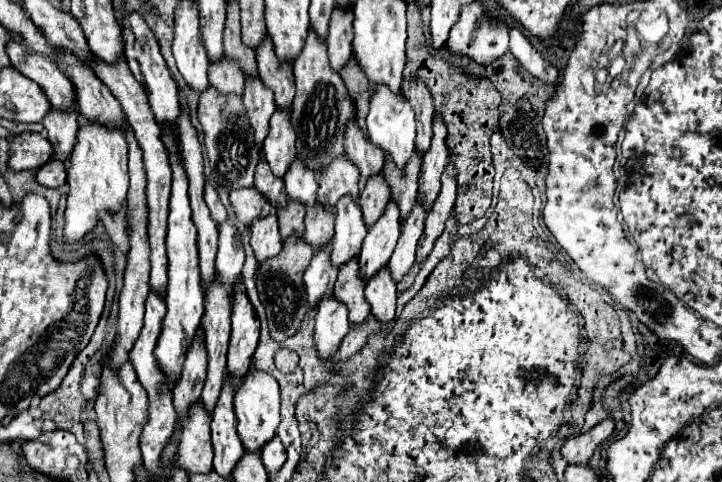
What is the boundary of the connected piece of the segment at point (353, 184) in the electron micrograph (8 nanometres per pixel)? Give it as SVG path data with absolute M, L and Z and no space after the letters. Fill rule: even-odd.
M339 157L331 163L331 169L323 171L319 177L319 195L317 201L325 209L335 209L341 197L359 197L359 171L347 161L347 157Z

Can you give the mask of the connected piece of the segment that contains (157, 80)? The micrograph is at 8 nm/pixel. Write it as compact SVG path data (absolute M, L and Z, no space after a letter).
M131 13L131 15L123 17L121 25L123 25L123 39L125 39L125 45L127 45L127 63L129 63L129 69L135 75L135 79L147 89L149 107L151 107L151 111L155 115L157 125L161 127L161 131L169 131L169 135L173 137L173 141L179 147L181 145L181 141L179 141L179 127L177 127L177 119L181 115L179 87L177 87L175 79L171 77L171 71L169 71L163 55L159 53L157 39L149 31L149 27L145 25L145 21L143 21L143 17L139 13Z

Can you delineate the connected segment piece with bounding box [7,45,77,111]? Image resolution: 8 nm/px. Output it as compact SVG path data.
M7 45L7 53L17 71L39 83L39 87L45 91L45 95L49 97L51 105L57 111L67 111L77 107L75 85L69 81L65 73L59 71L59 67L51 59L35 55L23 61L23 49L19 49L19 45Z

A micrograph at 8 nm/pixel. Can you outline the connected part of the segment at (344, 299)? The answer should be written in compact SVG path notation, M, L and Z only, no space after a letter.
M357 259L351 261L347 269L339 271L339 277L335 281L335 299L347 307L349 323L361 325L369 317L369 305L363 297L365 285L363 281L359 281L359 277L355 277L355 265L357 265Z

